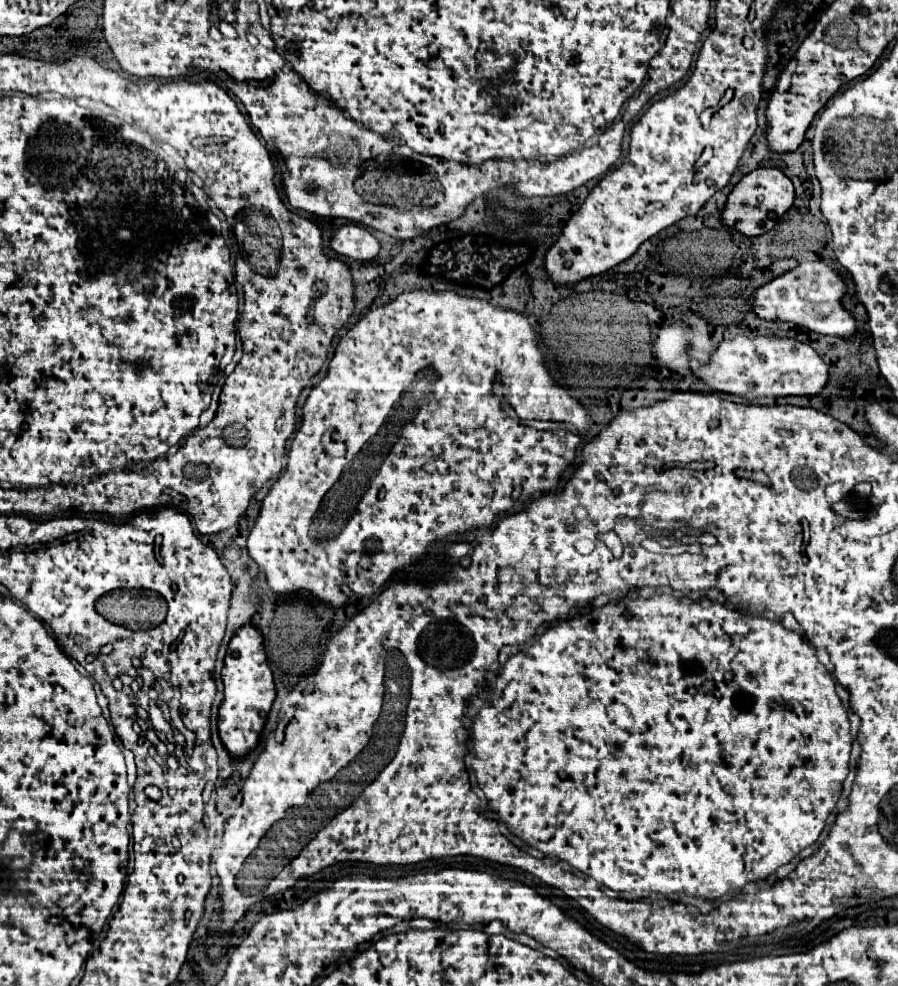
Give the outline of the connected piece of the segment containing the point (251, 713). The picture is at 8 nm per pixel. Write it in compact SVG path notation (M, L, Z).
M253 624L241 626L227 646L225 666L223 666L223 686L225 698L219 706L219 736L225 748L235 758L243 758L251 750L255 750L259 742L259 734L275 700L275 684L273 672L267 662L267 654L263 648L261 630Z

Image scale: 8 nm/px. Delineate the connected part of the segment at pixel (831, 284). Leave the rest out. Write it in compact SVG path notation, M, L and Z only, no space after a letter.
M801 262L797 268L767 282L753 292L753 312L763 320L785 320L795 326L805 326L817 334L829 334L837 338L853 338L857 334L857 320L841 306L841 298L847 292L843 278L825 262Z

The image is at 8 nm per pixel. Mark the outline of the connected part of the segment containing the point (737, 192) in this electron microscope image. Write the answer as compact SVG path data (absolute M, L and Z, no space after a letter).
M757 168L745 174L735 188L731 190L725 210L721 214L721 222L727 228L733 228L745 236L759 236L769 232L777 220L791 208L793 204L793 184L791 180L777 168Z

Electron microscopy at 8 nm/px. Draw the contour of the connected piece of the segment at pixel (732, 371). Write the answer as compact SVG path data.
M739 334L731 340L723 340L709 362L689 360L689 368L695 378L705 382L715 392L727 392L741 398L781 398L781 396L817 396L827 380L829 368L823 358L795 338L781 336L745 336Z

